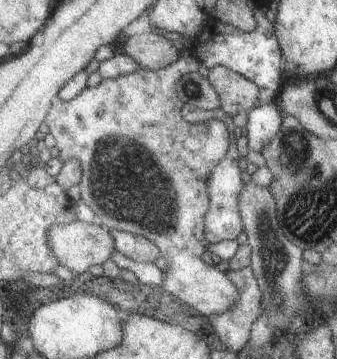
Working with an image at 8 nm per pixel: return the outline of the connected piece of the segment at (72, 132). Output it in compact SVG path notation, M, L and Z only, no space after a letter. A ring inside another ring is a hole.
M186 48L180 55L179 60L174 61L171 65L166 65L162 69L149 71L146 69L138 69L134 72L122 75L113 79L102 79L102 81L94 87L86 87L79 91L76 98L70 100L57 100L57 105L51 114L48 122L49 130L52 136L57 139L57 147L60 150L59 159L63 162L78 161L82 176L80 180L80 195L81 199L88 205L96 215L96 222L105 230L120 230L121 232L128 232L134 236L142 236L148 238L150 242L154 242L159 252L163 255L164 260L168 262L168 268L163 271L164 280L162 280L162 290L164 294L169 297L176 296L178 300L182 300L187 307L192 307L194 310L200 312L204 318L216 316L234 308L236 300L240 298L236 284L228 278L226 272L220 272L216 266L208 266L202 259L202 255L207 252L206 246L209 242L205 236L204 214L208 212L208 176L214 172L214 168L218 166L221 160L226 156L230 149L230 128L225 122L220 119L212 119L204 121L203 123L189 123L183 117L182 110L185 105L179 98L177 93L177 85L185 74L198 73L200 60Z

